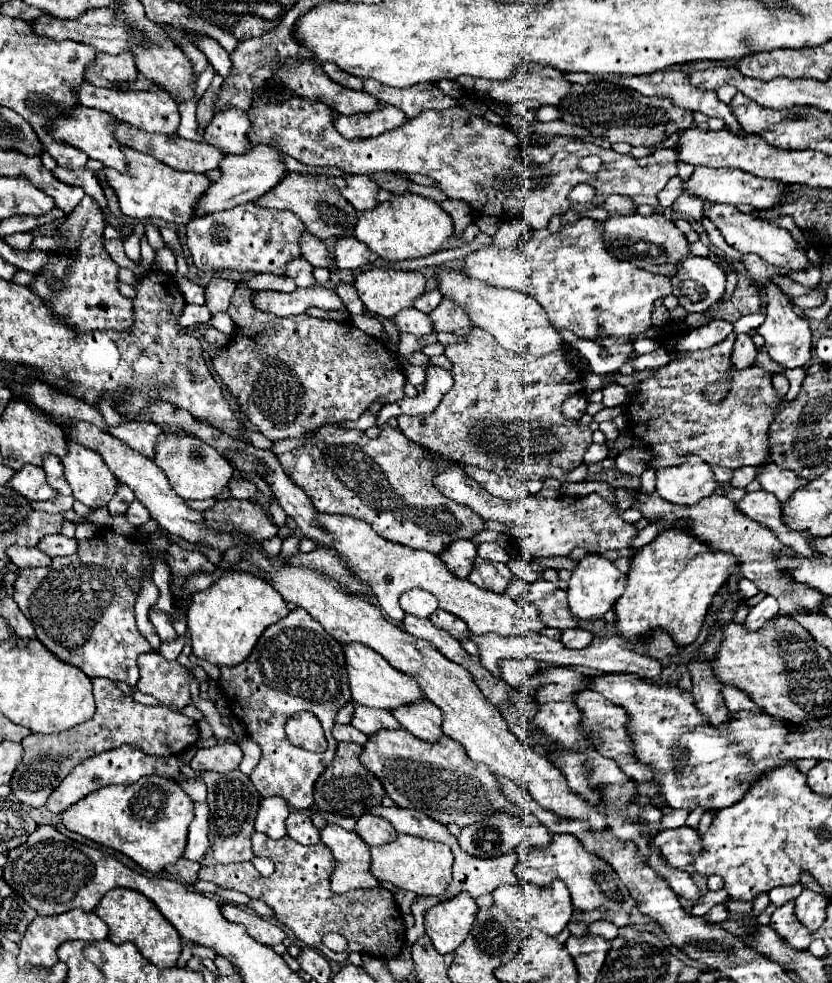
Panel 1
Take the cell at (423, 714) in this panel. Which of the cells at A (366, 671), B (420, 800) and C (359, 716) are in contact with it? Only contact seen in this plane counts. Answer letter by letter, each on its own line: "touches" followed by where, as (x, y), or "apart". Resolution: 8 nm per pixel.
A: touches (406, 703)
B: touches (420, 737)
C: touches (395, 719)

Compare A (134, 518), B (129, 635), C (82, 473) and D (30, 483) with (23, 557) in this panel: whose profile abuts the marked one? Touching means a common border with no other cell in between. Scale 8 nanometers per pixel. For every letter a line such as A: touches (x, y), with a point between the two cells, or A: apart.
A: apart
B: touches (38, 566)
C: apart
D: apart

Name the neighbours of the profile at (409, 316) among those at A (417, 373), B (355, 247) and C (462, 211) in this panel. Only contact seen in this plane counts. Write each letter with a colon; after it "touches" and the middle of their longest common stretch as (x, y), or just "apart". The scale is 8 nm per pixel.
A: apart
B: apart
C: apart

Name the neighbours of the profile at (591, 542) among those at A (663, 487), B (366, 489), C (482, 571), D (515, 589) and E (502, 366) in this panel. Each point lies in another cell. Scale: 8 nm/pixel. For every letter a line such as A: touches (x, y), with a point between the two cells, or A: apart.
A: apart
B: touches (452, 499)
C: apart
D: apart
E: touches (453, 461)

